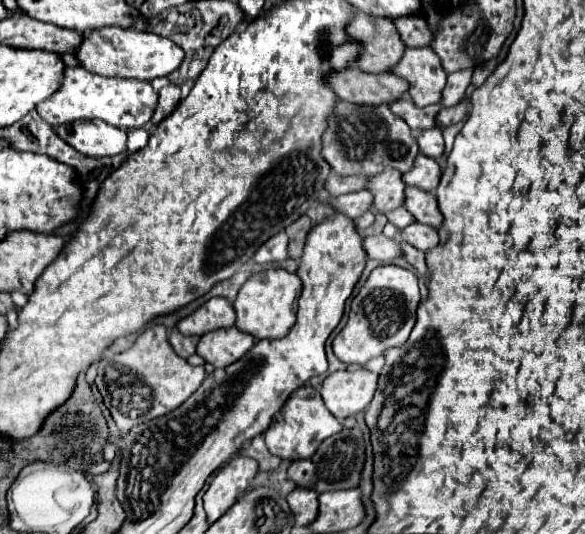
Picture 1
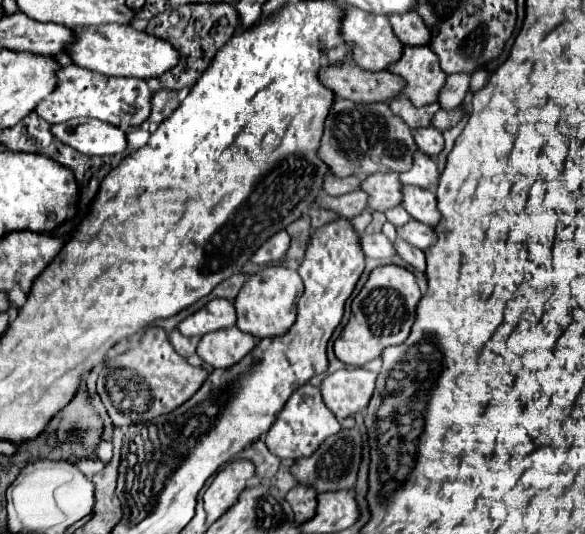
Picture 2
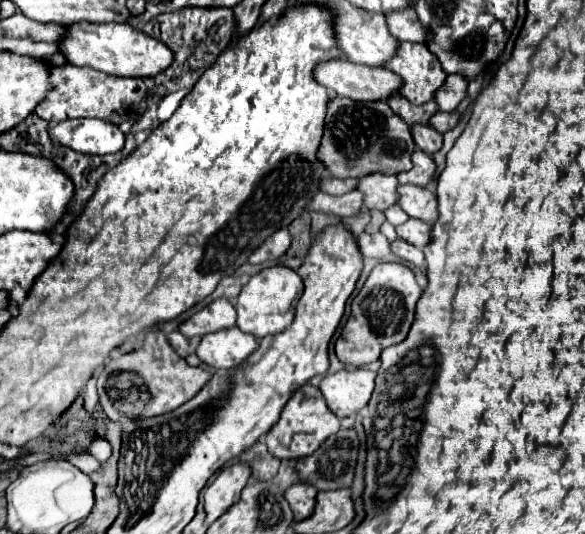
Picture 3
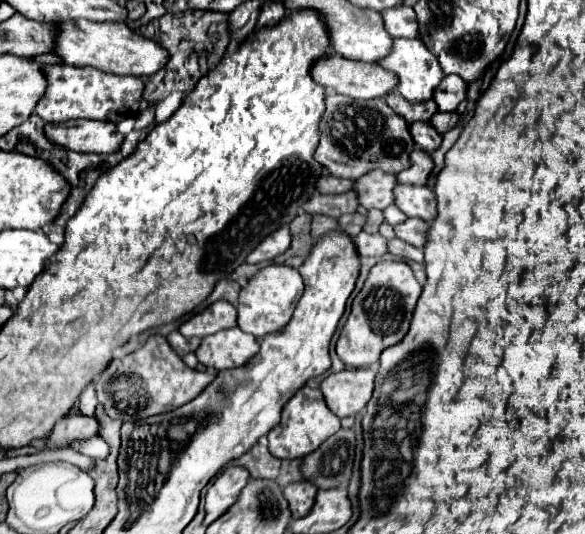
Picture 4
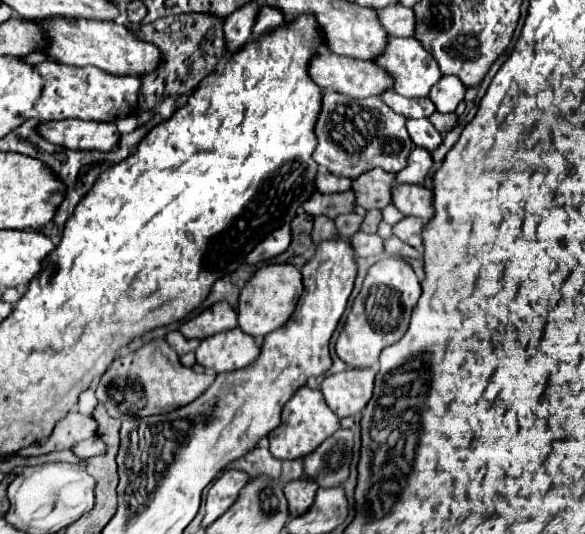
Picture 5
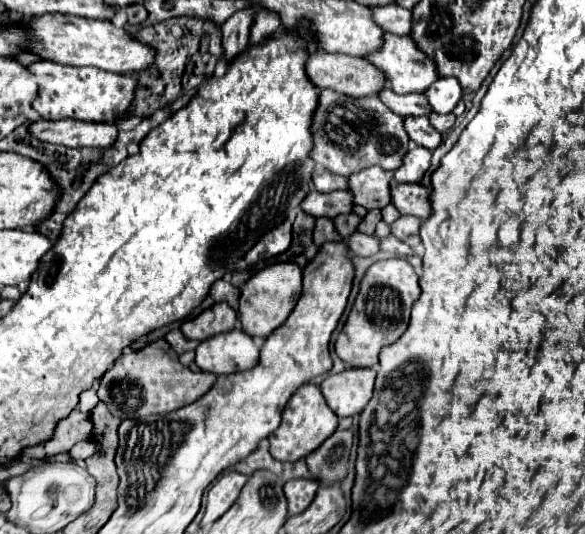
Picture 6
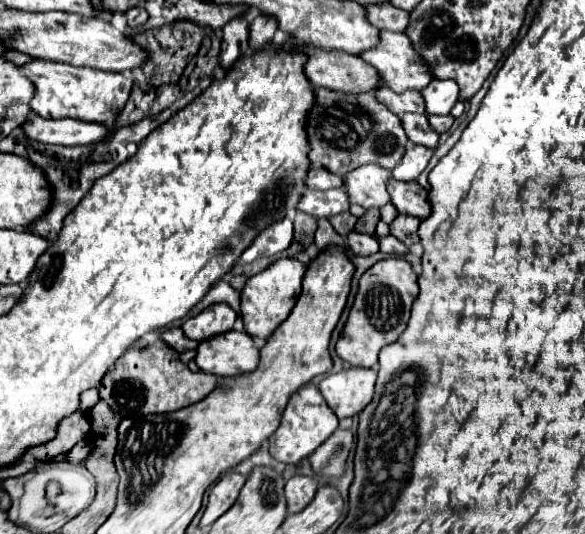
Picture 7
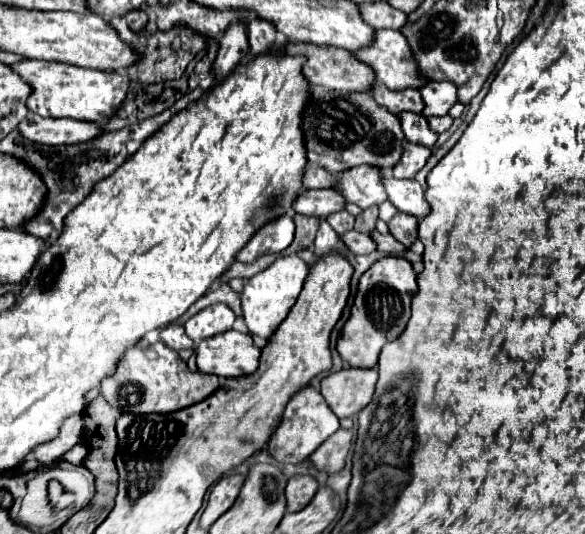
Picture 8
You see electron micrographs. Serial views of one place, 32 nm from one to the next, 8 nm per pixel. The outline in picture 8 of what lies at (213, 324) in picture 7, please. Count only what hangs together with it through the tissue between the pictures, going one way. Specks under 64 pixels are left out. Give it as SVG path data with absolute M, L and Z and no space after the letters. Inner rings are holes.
M212 304L212 306L200 310L196 316L192 316L184 324L184 328L186 328L186 334L194 342L200 342L204 338L230 330L234 324L234 318L236 318L234 312L226 304Z

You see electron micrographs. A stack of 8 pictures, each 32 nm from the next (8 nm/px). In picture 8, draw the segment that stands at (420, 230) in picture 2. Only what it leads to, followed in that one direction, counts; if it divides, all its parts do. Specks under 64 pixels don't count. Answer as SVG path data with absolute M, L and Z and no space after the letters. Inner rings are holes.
M396 212L396 216L392 216L392 220L388 222L388 230L392 232L392 236L398 242L402 242L406 248L410 248L418 238L418 220L410 214Z

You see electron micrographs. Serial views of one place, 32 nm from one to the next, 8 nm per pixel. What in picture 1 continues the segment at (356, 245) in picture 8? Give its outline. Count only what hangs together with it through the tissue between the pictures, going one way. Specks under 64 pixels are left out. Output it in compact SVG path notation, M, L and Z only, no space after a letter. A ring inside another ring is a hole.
M384 234L366 236L366 238L364 238L364 250L366 250L366 256L368 256L368 258L380 260L380 262L392 262L394 258L402 256L398 242L386 238Z

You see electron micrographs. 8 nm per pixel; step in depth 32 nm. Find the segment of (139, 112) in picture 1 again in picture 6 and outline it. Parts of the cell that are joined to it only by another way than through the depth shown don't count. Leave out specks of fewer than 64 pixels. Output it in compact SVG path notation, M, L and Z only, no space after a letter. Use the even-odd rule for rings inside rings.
M38 60L26 66L32 76L38 78L40 92L32 104L32 108L44 120L62 120L62 118L76 118L86 122L102 122L102 124L116 124L124 112L128 110L134 90L136 78L132 74L110 74L104 70L76 68L64 66L50 60Z

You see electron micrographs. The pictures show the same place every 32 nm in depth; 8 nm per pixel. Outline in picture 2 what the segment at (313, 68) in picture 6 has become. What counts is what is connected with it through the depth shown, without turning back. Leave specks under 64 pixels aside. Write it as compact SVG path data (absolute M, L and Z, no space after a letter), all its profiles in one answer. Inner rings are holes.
M344 60L342 64L330 64L326 68L320 68L318 80L330 88L336 96L354 100L354 102L390 102L394 96L398 96L404 90L404 80L396 74L388 72L364 72L364 68L352 64L350 60Z

